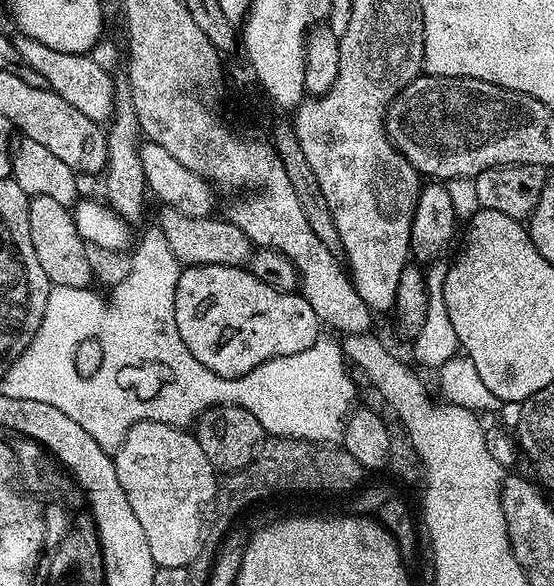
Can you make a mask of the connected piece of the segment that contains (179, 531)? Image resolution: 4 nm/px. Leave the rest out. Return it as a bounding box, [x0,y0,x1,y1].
[113,422,217,567]

